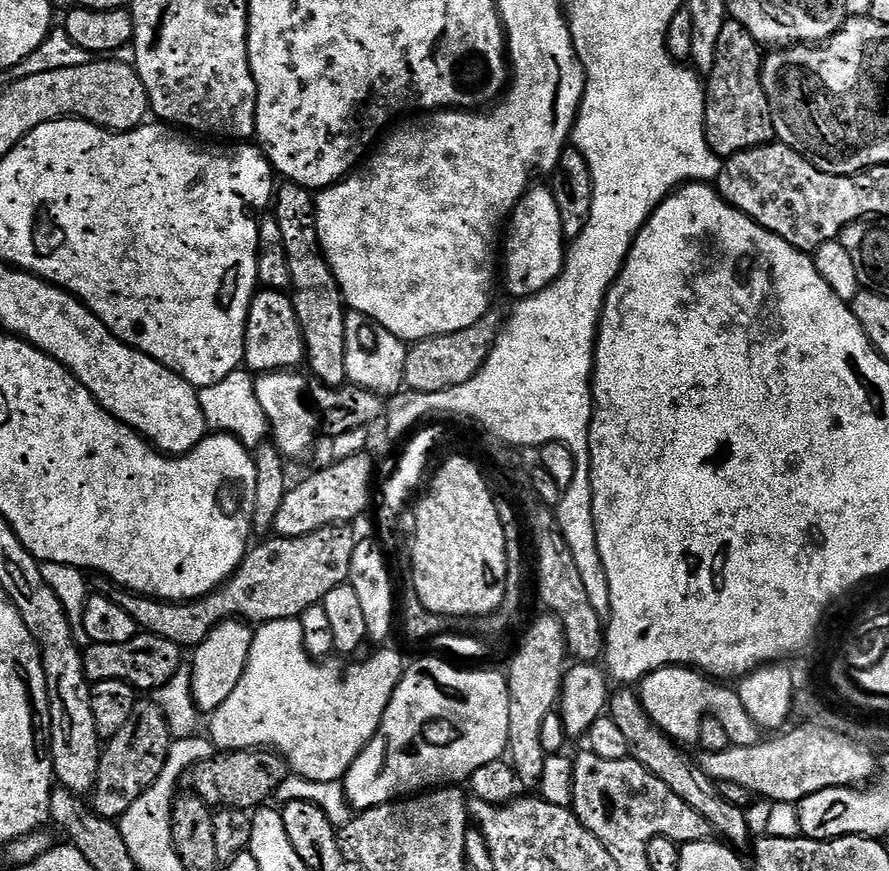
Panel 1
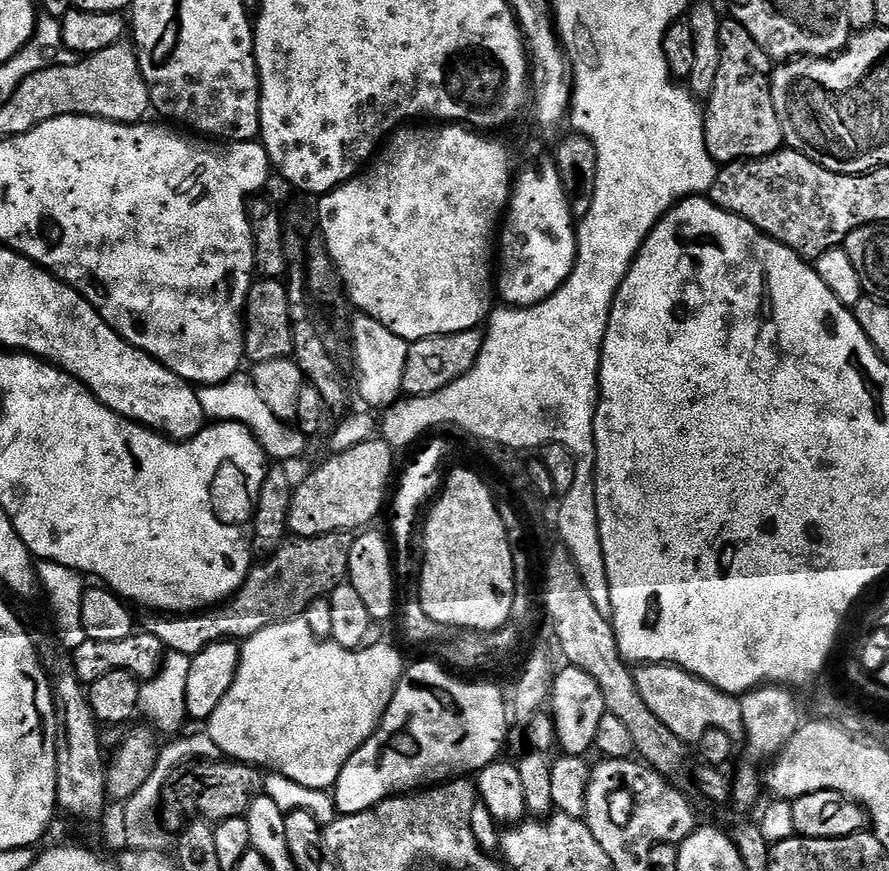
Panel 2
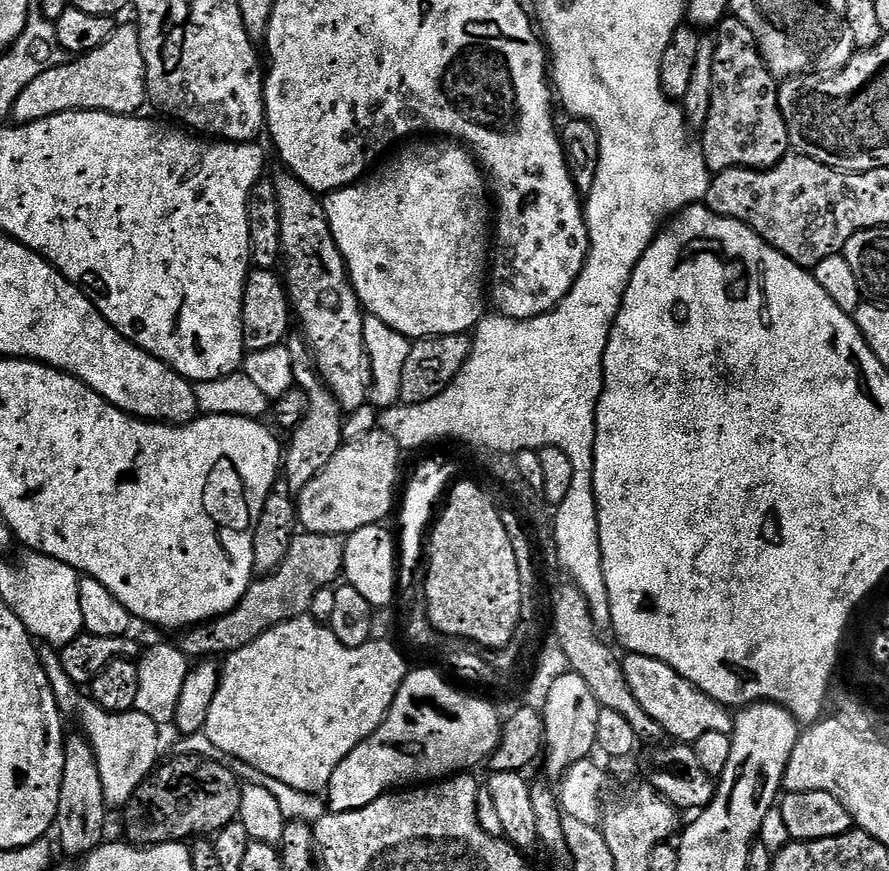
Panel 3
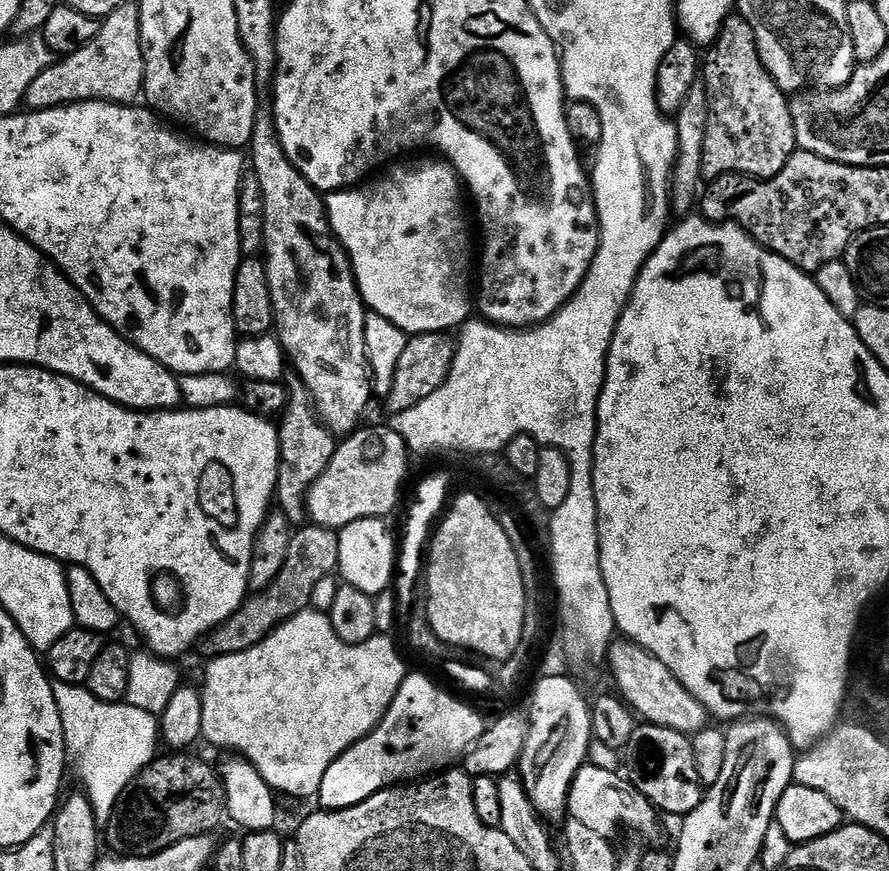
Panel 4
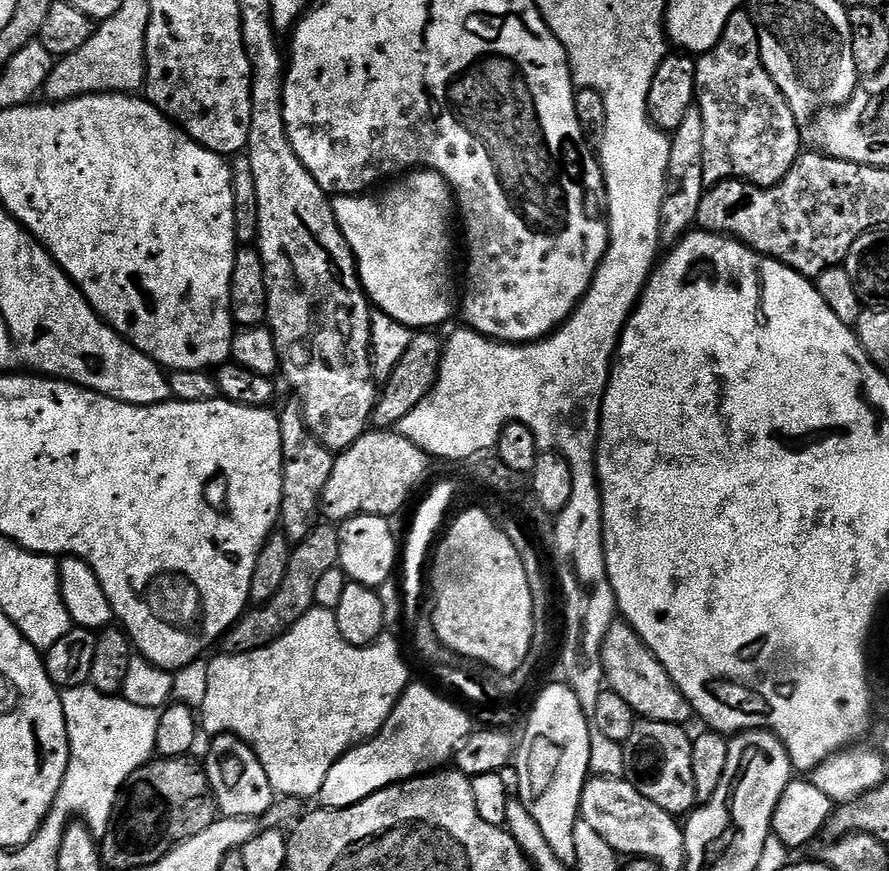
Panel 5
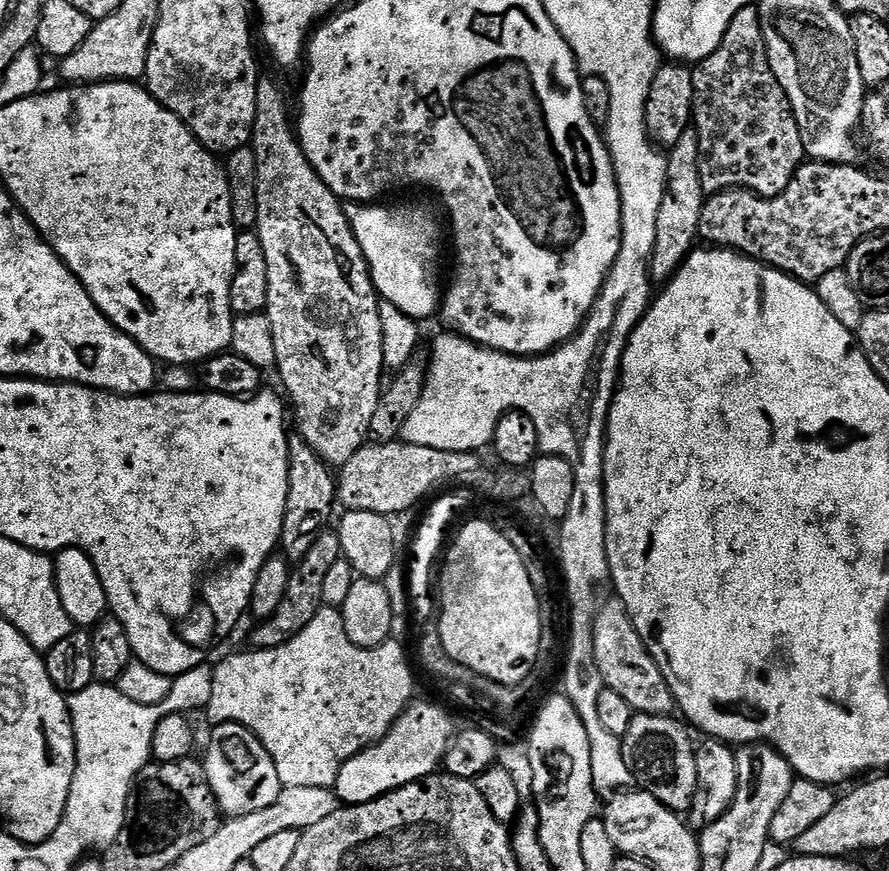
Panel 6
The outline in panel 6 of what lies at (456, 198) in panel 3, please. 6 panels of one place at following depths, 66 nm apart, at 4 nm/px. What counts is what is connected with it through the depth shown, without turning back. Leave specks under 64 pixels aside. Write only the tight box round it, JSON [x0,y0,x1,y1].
[347,202,442,322]

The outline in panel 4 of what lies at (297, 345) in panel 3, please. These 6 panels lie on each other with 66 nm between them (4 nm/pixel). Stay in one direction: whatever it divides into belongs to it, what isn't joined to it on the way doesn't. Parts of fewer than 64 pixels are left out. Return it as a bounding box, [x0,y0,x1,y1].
[274,370,338,526]

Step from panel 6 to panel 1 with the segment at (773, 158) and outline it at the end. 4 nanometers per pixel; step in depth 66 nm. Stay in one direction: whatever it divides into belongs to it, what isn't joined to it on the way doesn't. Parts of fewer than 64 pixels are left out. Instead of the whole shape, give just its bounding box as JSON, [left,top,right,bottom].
[704,19,776,158]

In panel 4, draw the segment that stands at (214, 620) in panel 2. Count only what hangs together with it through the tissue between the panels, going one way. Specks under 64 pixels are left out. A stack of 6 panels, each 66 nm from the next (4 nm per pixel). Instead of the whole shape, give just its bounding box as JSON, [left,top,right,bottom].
[198,523,340,658]

